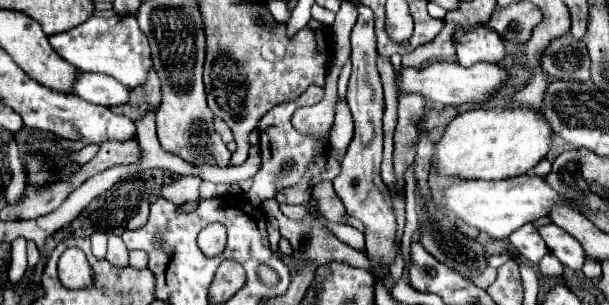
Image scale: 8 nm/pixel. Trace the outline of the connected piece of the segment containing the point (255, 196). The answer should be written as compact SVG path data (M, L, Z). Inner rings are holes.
M309 85L309 89L301 97L297 97L295 101L289 101L289 103L275 105L275 109L271 109L267 115L261 117L261 121L259 121L259 131L261 131L259 149L261 149L263 165L261 165L261 171L253 177L253 187L245 193L245 199L253 207L259 207L265 199L275 197L275 193L281 189L281 185L277 181L277 173L283 173L283 187L295 185L303 177L307 163L313 161L313 155L323 149L321 141L317 141L313 137L303 137L301 133L297 133L291 127L291 115L293 115L295 109L305 107L305 105L313 105L313 103L319 103L319 101L321 101L321 87Z

